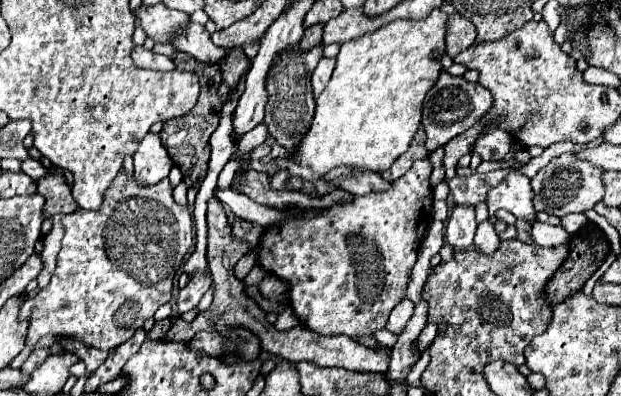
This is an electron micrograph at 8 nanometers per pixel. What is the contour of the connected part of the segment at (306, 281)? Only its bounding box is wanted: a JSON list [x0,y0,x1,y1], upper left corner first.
[259,160,433,338]

